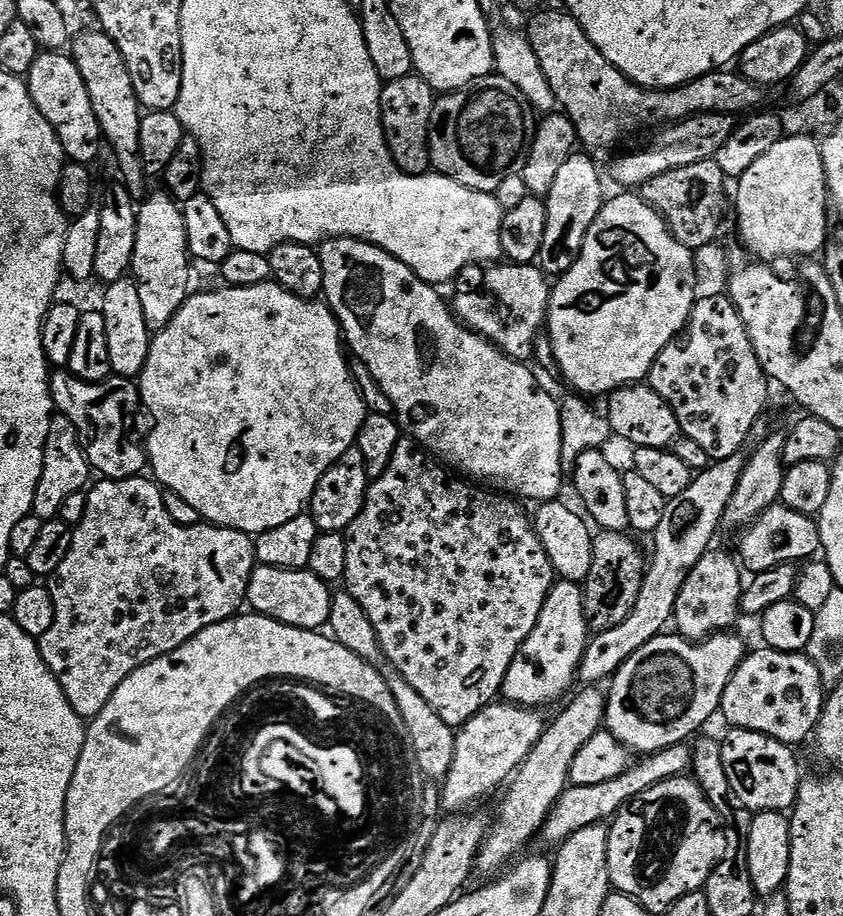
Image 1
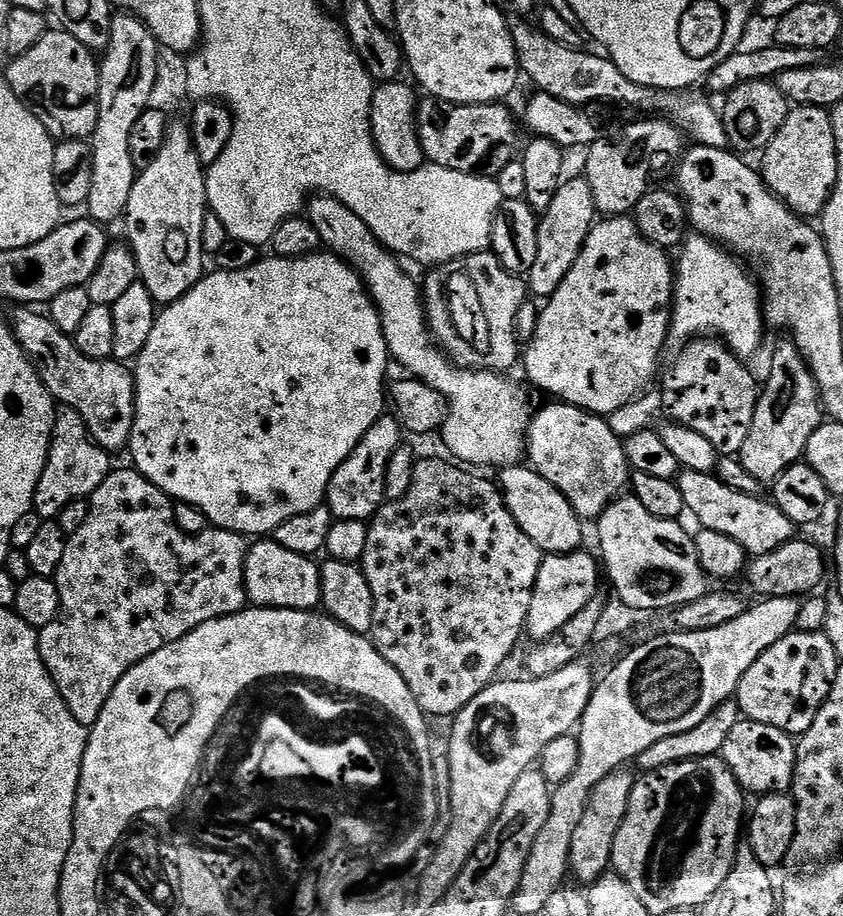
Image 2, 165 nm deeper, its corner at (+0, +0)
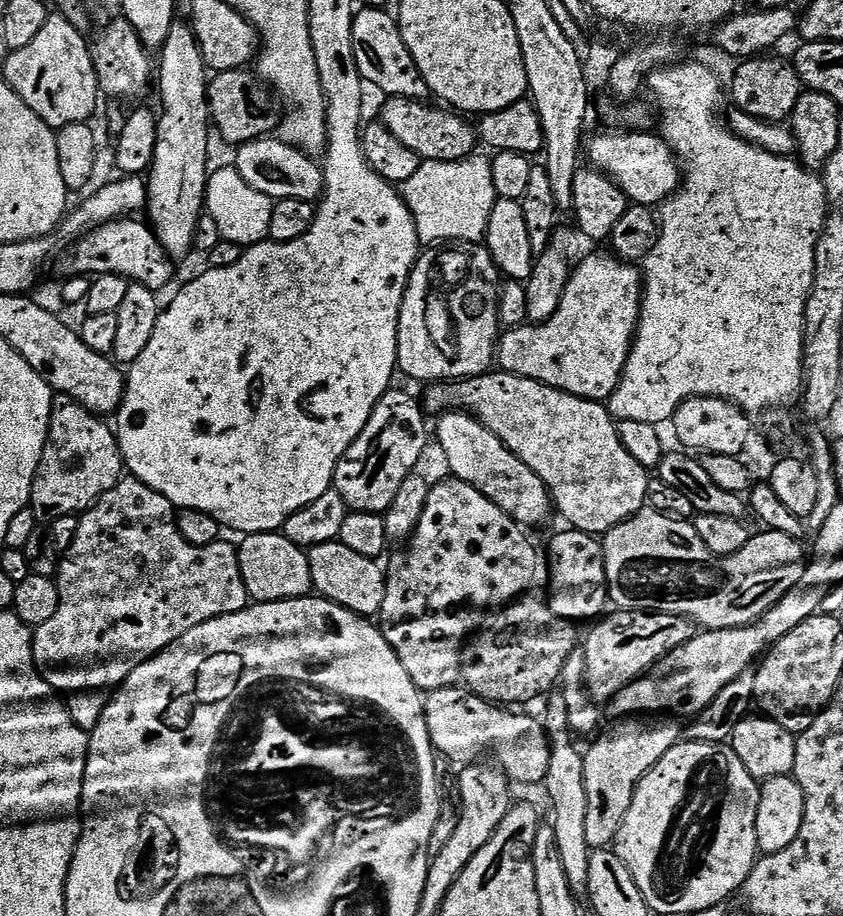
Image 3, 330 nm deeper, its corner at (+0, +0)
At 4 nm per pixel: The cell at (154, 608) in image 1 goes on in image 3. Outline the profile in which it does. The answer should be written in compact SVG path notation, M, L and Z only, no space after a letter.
M122 478L109 492L103 492L96 503L79 517L80 525L78 532L74 535L73 544L61 555L60 566L56 569L54 577L58 586L58 611L55 612L54 618L42 622L40 627L35 629L32 638L32 653L41 678L57 694L63 694L66 697L70 718L74 718L79 728L91 730L94 726L98 726L98 718L102 718L102 710L108 705L110 694L115 692L124 683L126 677L142 662L146 662L151 656L158 655L163 648L169 648L174 641L182 638L182 634L186 634L186 630L194 630L194 626L202 626L202 622L210 622L210 618L218 618L222 614L234 614L238 610L247 608L250 603L248 591L242 582L240 563L236 557L237 545L217 542L199 548L186 542L186 538L182 538L176 525L176 514L177 509L162 494L150 490L150 486L146 486L141 480Z

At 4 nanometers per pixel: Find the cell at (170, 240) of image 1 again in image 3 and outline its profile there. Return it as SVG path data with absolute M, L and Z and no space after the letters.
M173 23L170 34L166 34L164 45L158 49L158 88L160 84L160 108L156 122L158 126L158 142L154 150L152 167L146 173L148 186L148 203L146 205L147 223L158 242L172 258L184 256L193 251L196 242L196 223L206 208L206 189L210 167L208 168L208 132L210 133L210 117L208 114L208 82L209 69L206 67L200 44L192 32L191 23Z

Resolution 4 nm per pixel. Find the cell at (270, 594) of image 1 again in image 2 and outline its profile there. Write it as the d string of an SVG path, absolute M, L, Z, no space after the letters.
M260 538L248 549L244 563L244 588L248 599L257 608L285 608L311 612L322 604L320 570L311 556L294 554L286 546L278 546L275 538Z

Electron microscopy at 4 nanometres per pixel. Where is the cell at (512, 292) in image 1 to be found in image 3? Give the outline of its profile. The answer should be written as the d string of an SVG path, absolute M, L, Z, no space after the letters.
M452 242L444 256L424 250L416 258L406 286L406 294L398 322L396 362L401 373L423 382L455 382L470 376L481 376L493 367L498 356L498 341L502 335L499 300L502 273L496 267L487 247L480 242Z

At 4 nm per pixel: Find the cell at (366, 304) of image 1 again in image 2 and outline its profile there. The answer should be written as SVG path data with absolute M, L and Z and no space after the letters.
M316 194L306 205L306 218L318 230L320 243L333 256L351 262L362 273L370 295L380 311L384 337L391 359L405 368L409 377L421 380L438 392L447 405L442 433L455 459L464 466L493 464L496 470L519 465L526 456L526 431L530 419L528 396L507 375L471 370L453 364L434 343L424 315L422 288L400 269L401 261L342 202L333 196Z

